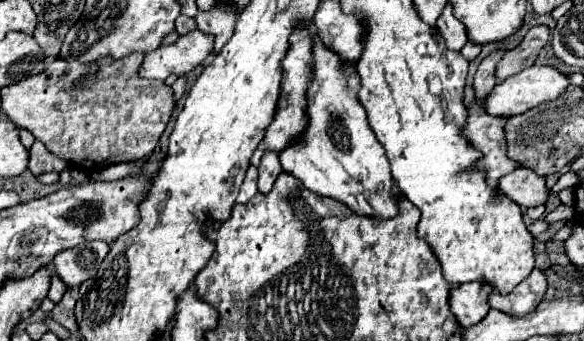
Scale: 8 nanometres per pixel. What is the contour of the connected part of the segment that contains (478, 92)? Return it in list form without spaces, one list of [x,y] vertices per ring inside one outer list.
[[[496,51],[496,53],[488,55],[488,57],[480,63],[480,67],[478,67],[476,75],[474,75],[474,83],[472,83],[476,99],[484,99],[484,97],[494,89],[494,85],[496,85],[494,69],[496,69],[496,63],[500,61],[500,57],[502,57],[504,53],[506,53],[506,51]]]

